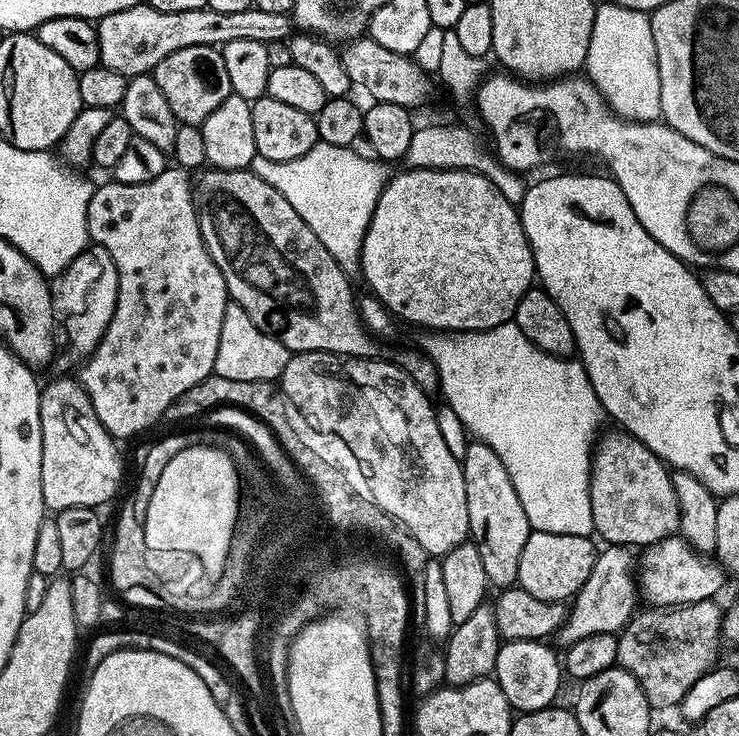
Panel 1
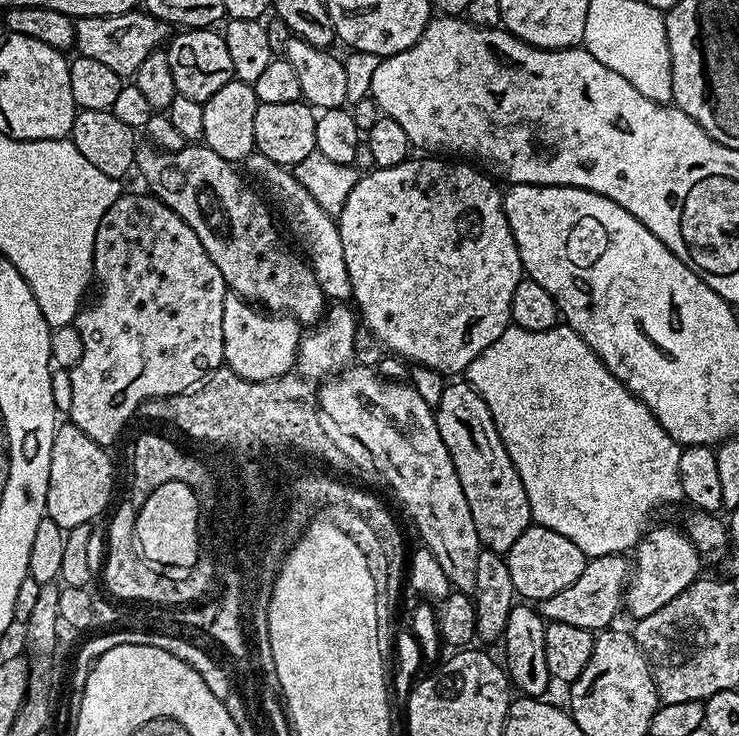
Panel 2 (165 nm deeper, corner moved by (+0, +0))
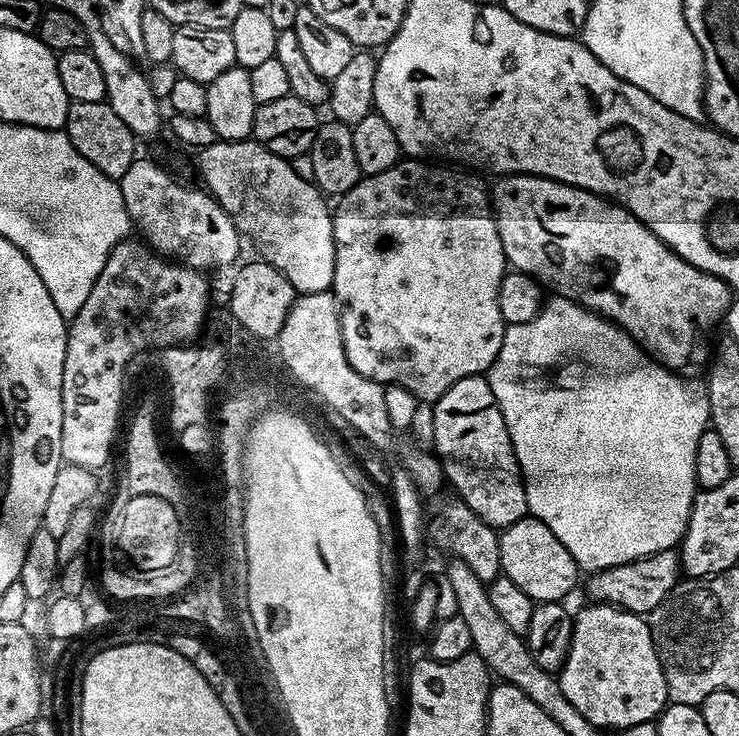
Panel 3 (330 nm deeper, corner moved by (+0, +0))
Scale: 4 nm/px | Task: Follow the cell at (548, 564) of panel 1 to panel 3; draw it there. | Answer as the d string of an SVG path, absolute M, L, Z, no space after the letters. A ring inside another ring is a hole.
M523 516L509 528L499 533L501 546L501 568L503 575L518 586L518 590L526 590L526 594L534 602L560 602L572 592L576 584L578 569L574 558L570 558L570 550L554 538L550 526L546 526L535 516Z

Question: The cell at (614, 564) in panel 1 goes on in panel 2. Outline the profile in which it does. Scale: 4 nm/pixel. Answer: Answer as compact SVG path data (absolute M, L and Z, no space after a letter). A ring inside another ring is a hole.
M653 527L634 549L634 567L630 572L628 590L624 593L624 608L632 615L633 621L662 610L666 602L678 598L686 586L701 579L700 560L702 554L690 542L687 531L676 528Z

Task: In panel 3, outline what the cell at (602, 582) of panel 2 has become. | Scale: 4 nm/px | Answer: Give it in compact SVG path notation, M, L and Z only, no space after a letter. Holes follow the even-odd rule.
M667 548L652 556L643 556L622 566L612 566L601 572L591 573L588 579L588 600L598 604L613 604L627 612L647 614L661 604L682 580L680 554L676 548Z

